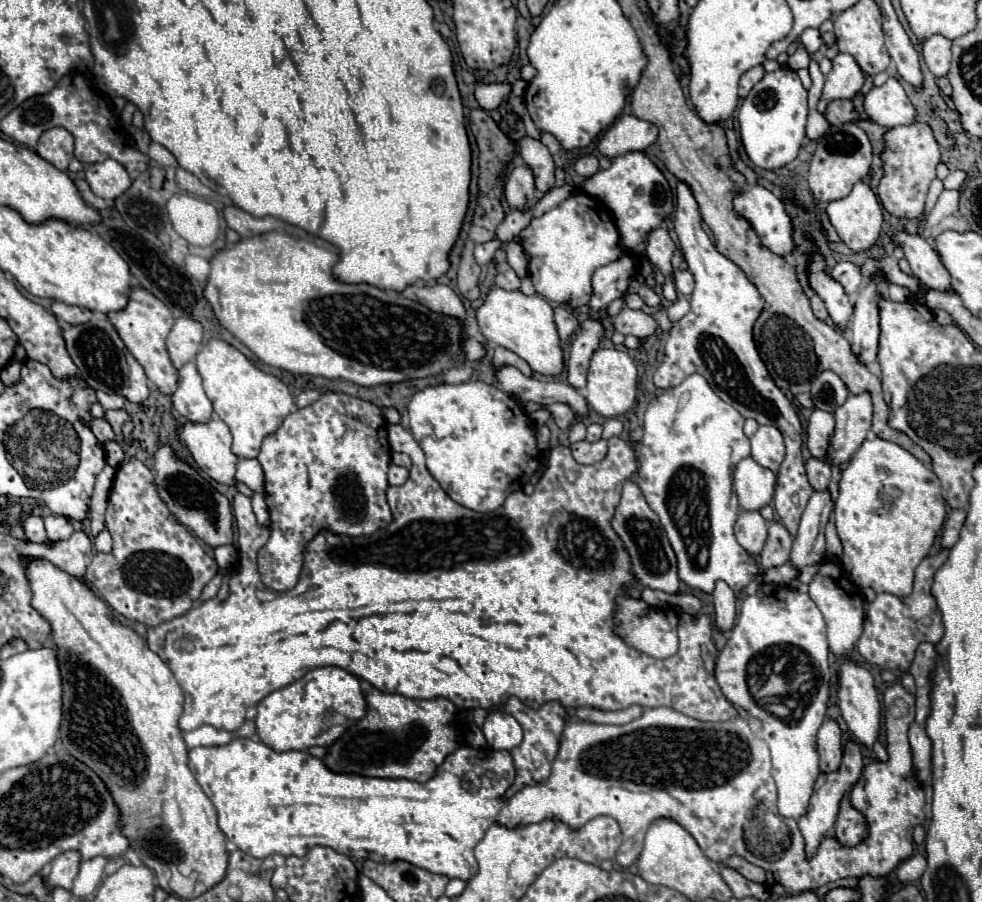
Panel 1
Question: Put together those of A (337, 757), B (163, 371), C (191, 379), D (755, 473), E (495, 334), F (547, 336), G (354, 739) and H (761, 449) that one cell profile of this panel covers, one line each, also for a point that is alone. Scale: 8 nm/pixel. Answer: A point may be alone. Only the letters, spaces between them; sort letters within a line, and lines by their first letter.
A G
B
C
D
E F
H

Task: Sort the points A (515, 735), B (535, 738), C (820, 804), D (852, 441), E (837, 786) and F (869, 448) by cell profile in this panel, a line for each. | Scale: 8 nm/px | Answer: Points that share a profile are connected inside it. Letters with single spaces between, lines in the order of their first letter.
A
B
C E
D
F

